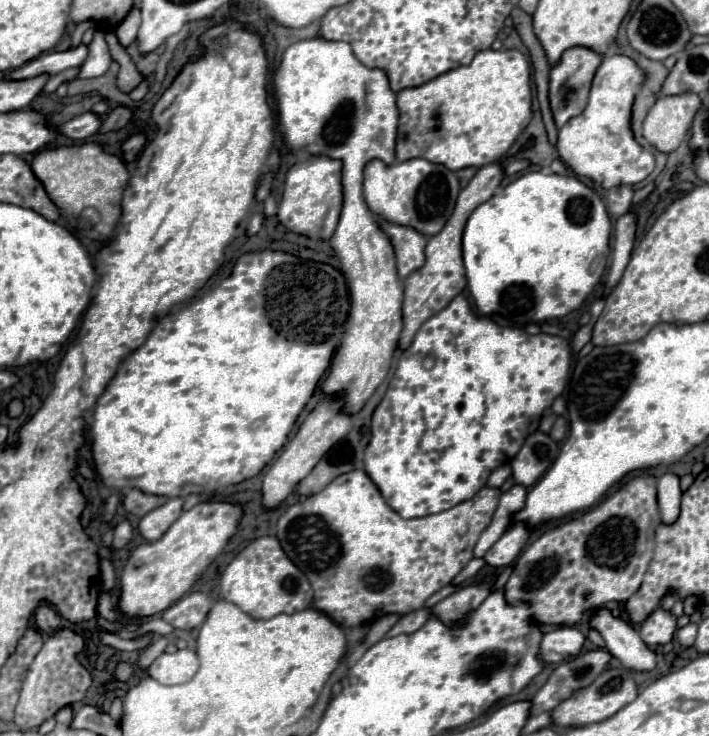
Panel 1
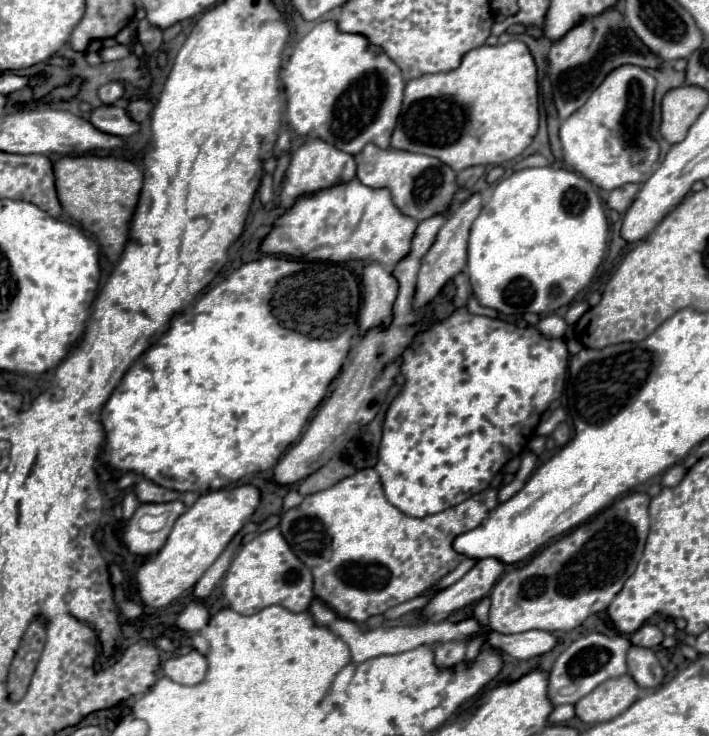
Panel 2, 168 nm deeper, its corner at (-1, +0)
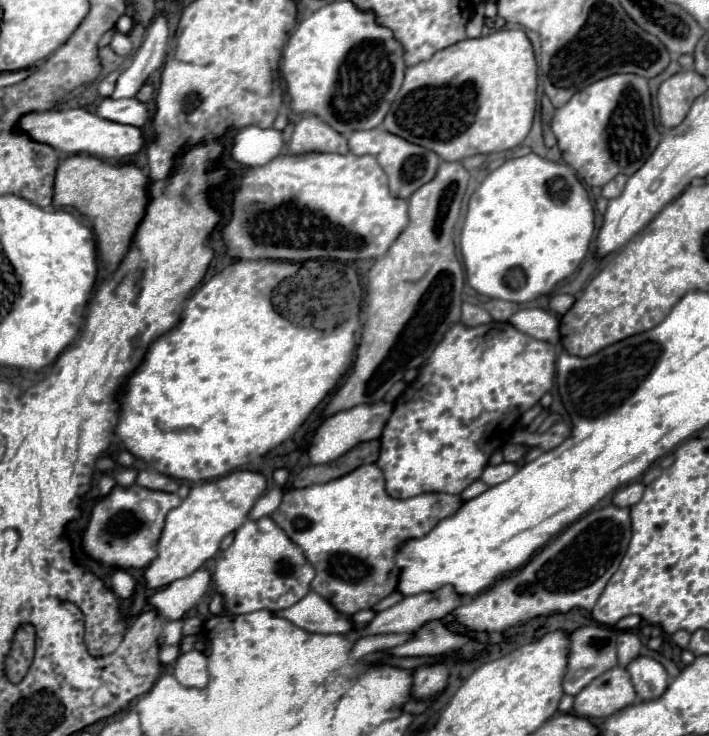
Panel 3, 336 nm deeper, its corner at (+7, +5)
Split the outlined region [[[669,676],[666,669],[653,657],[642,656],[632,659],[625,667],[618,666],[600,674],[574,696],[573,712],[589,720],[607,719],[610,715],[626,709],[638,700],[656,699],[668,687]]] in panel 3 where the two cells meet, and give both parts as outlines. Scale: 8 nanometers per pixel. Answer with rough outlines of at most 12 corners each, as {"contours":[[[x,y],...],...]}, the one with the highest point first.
{"contours":[[[653,657],[625,669],[638,700],[656,699],[668,687],[666,669]],[[625,667],[600,674],[574,696],[573,712],[607,719],[638,701]]]}

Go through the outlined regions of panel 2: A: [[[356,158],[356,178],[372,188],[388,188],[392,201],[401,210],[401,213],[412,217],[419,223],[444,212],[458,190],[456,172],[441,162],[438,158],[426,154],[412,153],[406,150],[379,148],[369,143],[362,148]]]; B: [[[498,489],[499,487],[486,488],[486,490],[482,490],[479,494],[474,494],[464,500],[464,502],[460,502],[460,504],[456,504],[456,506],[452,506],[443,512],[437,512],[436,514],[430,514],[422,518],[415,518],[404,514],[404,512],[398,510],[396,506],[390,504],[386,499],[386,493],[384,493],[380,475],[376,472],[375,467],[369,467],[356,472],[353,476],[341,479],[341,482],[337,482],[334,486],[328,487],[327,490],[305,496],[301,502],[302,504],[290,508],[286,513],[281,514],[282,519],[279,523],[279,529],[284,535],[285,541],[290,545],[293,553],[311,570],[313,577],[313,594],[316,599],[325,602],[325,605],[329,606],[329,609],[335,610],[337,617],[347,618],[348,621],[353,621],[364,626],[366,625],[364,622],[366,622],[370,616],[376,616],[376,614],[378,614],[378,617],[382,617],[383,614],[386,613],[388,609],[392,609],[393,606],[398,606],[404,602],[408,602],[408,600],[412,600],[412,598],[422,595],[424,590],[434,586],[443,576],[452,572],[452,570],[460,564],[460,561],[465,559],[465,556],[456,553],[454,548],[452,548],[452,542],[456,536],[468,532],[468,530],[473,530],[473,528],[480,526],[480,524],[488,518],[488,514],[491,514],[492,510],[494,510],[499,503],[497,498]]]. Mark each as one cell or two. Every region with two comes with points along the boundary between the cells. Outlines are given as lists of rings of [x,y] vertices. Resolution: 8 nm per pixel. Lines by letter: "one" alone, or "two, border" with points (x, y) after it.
A: one
B: one

